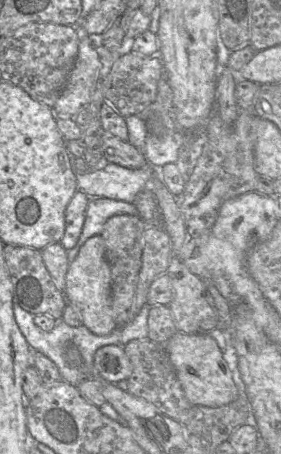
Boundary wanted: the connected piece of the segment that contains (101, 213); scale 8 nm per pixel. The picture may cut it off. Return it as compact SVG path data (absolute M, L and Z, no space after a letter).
M89 197L85 222L75 247L67 250L67 259L71 263L77 256L81 246L92 236L100 235L109 218L118 214L138 215L133 203L106 197Z

